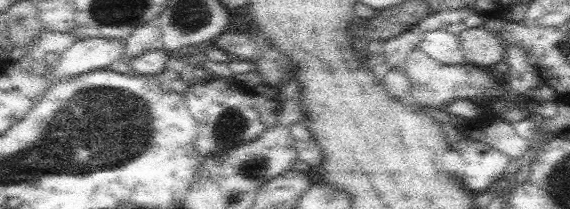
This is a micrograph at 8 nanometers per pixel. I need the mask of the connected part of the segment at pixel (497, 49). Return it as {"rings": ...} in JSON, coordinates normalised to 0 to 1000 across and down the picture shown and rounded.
{"rings":[[[833,124],[805,163],[814,297],[840,321],[861,321],[888,292],[891,211],[875,158]]]}

